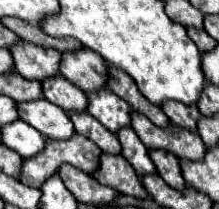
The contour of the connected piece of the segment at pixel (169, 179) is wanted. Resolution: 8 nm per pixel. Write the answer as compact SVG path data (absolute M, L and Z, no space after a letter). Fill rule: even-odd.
M150 151L150 157L158 169L158 175L174 189L182 191L186 187L186 181L182 177L180 161L174 155L168 155L168 151Z

